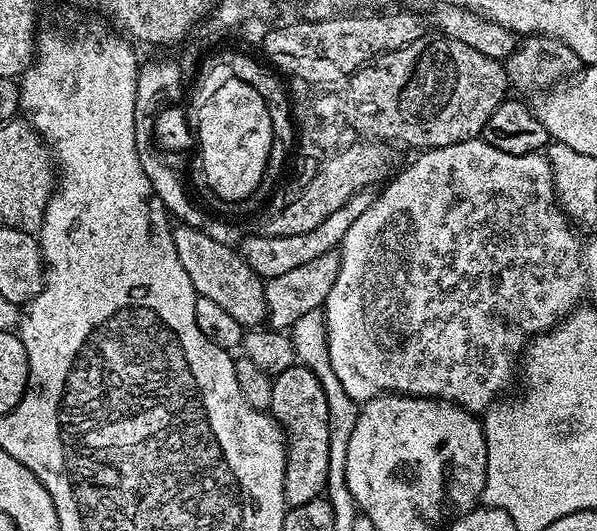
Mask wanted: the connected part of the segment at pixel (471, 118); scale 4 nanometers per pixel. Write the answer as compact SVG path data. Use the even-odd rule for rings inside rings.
M440 34L434 38L424 37L404 47L386 51L350 76L346 84L345 117L360 136L388 145L403 142L407 147L419 147L415 149L457 145L482 136L485 121L489 121L493 109L508 98L507 68L500 60L485 57L485 53L469 49L469 45L461 45L461 41L453 41Z

